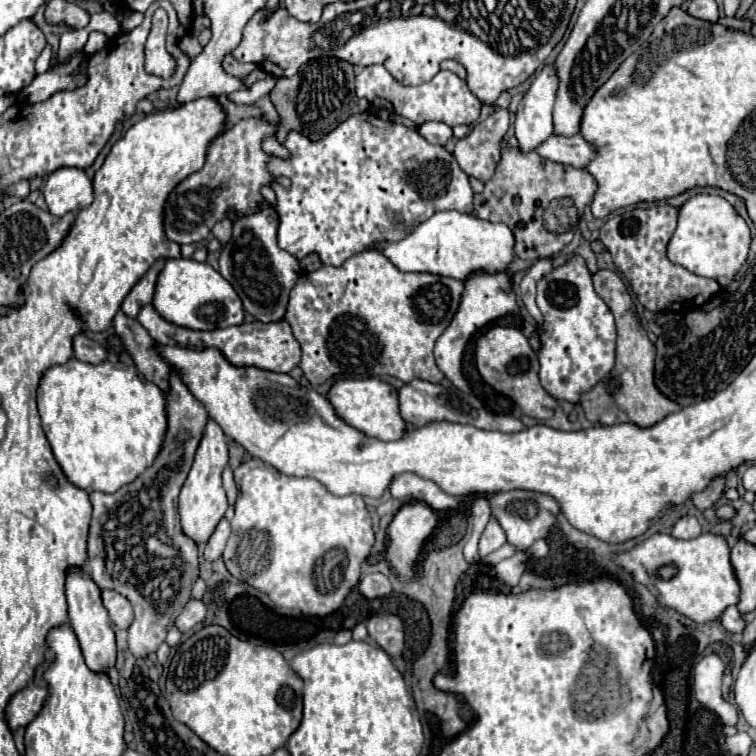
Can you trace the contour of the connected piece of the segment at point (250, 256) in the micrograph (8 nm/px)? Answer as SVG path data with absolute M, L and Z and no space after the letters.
M264 199L258 213L238 215L234 219L232 237L220 253L220 275L236 289L244 303L244 309L252 315L252 319L260 323L278 323L284 319L290 291L294 289L294 283L300 275L298 261L278 247L276 229L278 213Z

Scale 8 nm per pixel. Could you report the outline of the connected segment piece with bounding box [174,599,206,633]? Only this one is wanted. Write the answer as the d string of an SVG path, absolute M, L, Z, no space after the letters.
M190 599L190 601L186 603L186 607L182 609L182 613L178 615L178 619L176 619L174 625L176 625L182 633L186 633L186 631L192 629L194 625L198 625L198 623L204 619L204 615L206 615L204 603L202 603L202 601L196 601L196 599Z

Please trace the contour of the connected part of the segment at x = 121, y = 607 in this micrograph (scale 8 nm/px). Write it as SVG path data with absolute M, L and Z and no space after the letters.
M102 591L102 601L104 601L104 607L108 609L110 613L110 619L112 623L118 627L118 629L128 629L130 623L132 623L132 605L126 597L118 595L116 591Z

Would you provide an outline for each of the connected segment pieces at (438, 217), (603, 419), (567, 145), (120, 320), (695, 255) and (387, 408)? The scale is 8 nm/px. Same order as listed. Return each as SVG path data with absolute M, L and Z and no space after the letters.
M440 211L422 221L400 241L378 241L372 249L386 255L386 259L404 273L434 273L452 279L466 279L472 271L504 271L514 257L514 235L504 223L482 221L472 213Z
M598 271L592 279L594 279L596 293L604 299L604 303L614 313L616 329L618 329L618 347L616 347L616 365L610 371L610 375L606 375L606 379L598 381L590 391L582 395L580 405L584 409L584 415L588 421L600 425L634 423L642 429L652 427L654 423L662 421L666 415L674 411L680 411L682 407L678 407L678 403L674 403L672 399L666 399L666 395L662 395L658 387L654 387L656 347L648 339L646 331L642 329L630 293L622 283L622 279L614 271Z
M550 135L542 145L538 145L534 151L542 155L544 159L550 159L560 165L572 165L572 167L584 167L590 159L594 159L596 151L590 147L580 135Z
M118 311L114 317L114 331L122 339L128 355L134 359L138 371L162 391L170 389L170 367L154 351L154 341L148 331L124 311Z
M694 195L678 209L678 225L668 243L668 259L694 275L710 277L728 287L746 263L750 251L750 229L740 213L720 195Z
M336 379L326 399L332 403L336 415L350 423L354 429L362 431L368 437L376 437L380 441L394 441L402 437L404 419L398 411L398 395L396 389L380 379Z

